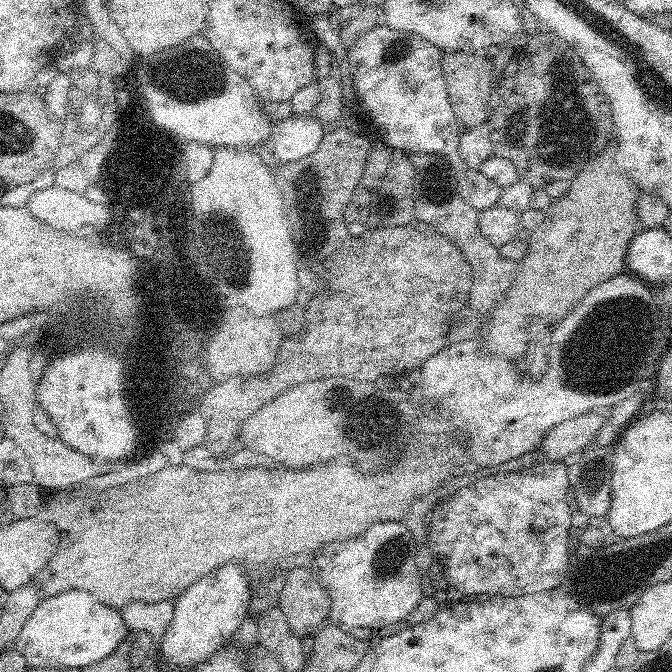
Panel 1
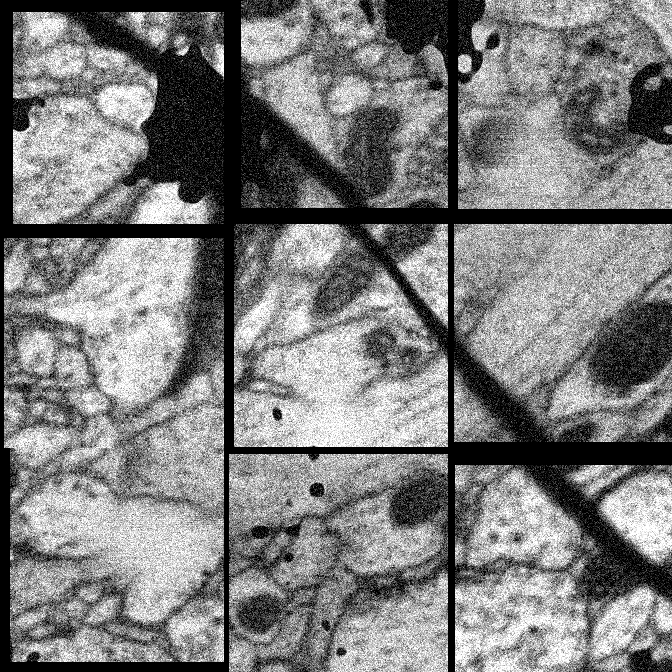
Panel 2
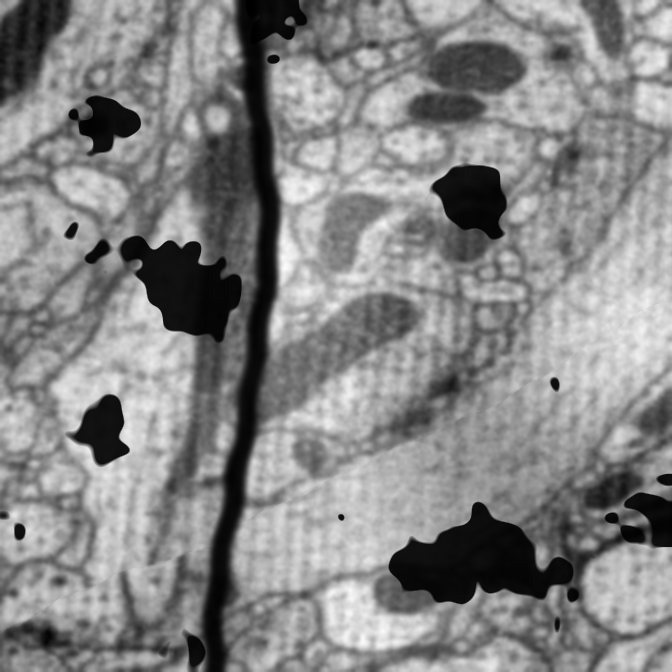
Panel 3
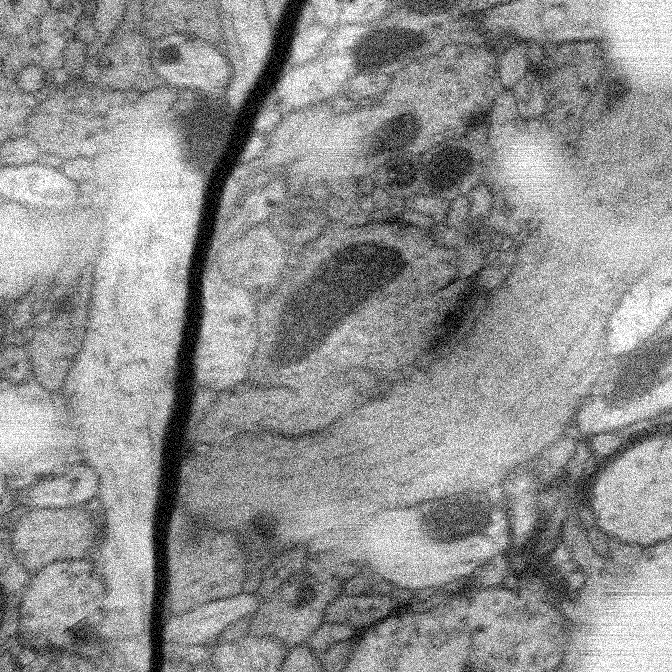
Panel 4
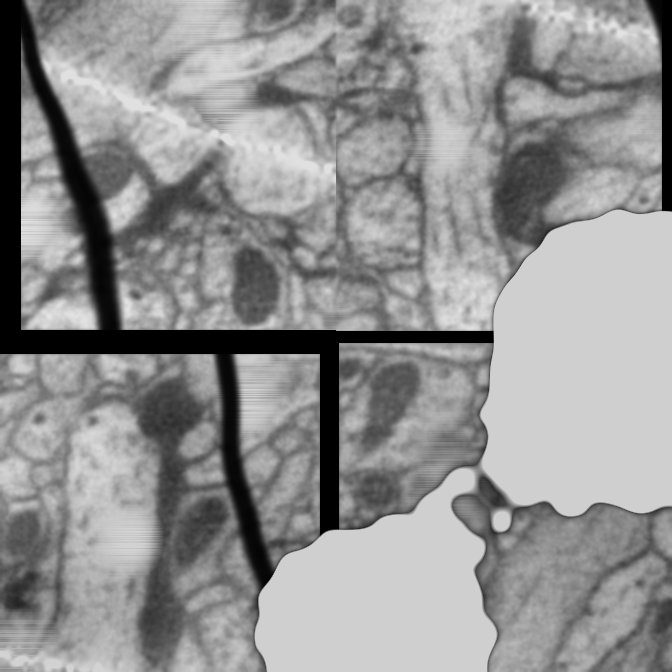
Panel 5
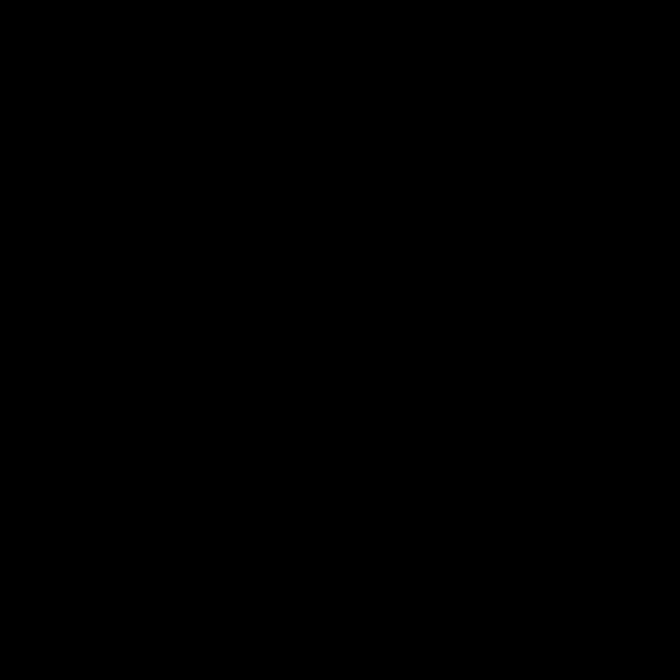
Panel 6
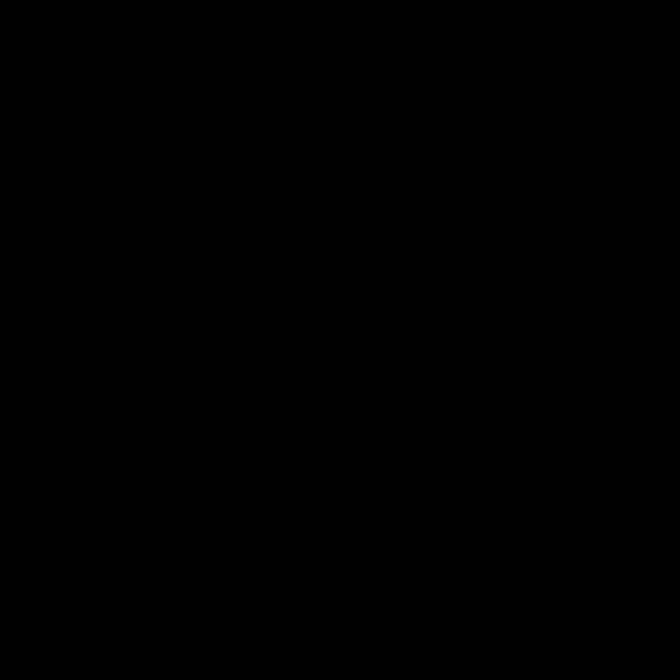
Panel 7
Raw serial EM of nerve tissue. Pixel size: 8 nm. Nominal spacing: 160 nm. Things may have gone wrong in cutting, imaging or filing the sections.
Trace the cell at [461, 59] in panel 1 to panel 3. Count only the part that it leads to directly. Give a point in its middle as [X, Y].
[345, 232]

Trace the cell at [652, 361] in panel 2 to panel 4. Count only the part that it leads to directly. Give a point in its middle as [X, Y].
[645, 309]

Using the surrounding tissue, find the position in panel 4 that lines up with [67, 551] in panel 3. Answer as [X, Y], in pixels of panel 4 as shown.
[88, 550]

